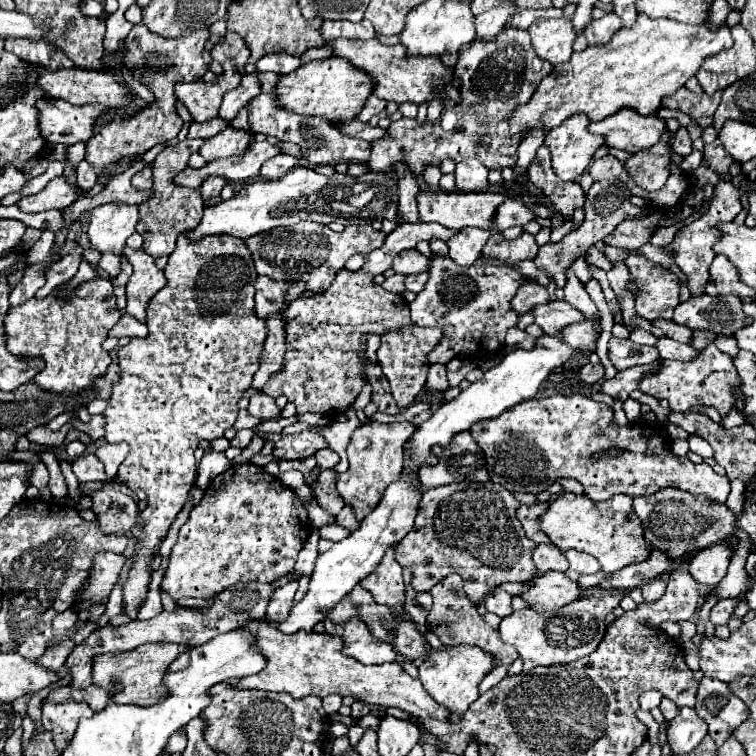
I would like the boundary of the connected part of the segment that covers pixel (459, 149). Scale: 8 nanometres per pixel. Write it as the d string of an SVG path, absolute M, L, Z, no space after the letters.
M508 27L506 31L500 31L496 41L472 41L468 45L464 45L460 49L458 55L458 63L454 67L454 75L460 81L460 101L454 103L450 99L444 101L444 111L440 115L440 119L436 121L424 121L418 123L418 119L400 119L394 121L388 129L386 129L386 137L380 137L378 141L372 143L372 155L370 155L370 169L372 171L392 171L396 163L404 163L410 167L410 171L414 171L414 175L422 175L422 169L426 165L440 165L444 159L454 159L456 163L462 163L466 159L478 159L484 167L488 169L506 169L506 167L514 167L518 161L516 149L522 141L522 137L514 137L508 131L510 125L510 117L514 113L516 107L524 105L530 101L530 97L534 95L536 87L540 85L540 81L552 71L552 65L540 57L536 57L532 45L530 45L530 35L528 31L516 29L516 27Z

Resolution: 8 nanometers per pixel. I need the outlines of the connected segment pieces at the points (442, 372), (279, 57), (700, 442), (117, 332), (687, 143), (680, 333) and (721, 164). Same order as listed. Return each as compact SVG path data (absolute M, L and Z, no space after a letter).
M430 365L426 387L430 391L446 391L448 379L446 379L446 365Z
M270 53L256 63L256 69L258 71L274 71L278 75L284 75L284 73L296 71L300 65L302 63L298 57L292 57L288 53Z
M691 436L688 442L690 451L700 455L703 459L713 457L714 451L706 440L699 436Z
M124 313L120 317L120 321L110 329L110 335L112 337L146 337L148 333L148 327L146 323L140 323L136 319L132 319L128 313Z
M680 127L678 129L678 133L674 135L674 143L672 145L674 145L674 151L678 155L682 155L682 157L686 157L686 155L692 153L692 139L690 139L686 127Z
M652 321L652 327L662 329L666 337L676 339L676 341L682 341L682 343L688 343L690 341L690 335L692 335L690 329L686 329L684 325L674 325L674 321Z
M718 139L714 143L710 143L710 145L706 145L702 155L704 155L704 161L708 163L708 167L712 171L716 171L718 175L728 173L728 167L732 165L732 157L724 151L724 147L722 147L722 143Z

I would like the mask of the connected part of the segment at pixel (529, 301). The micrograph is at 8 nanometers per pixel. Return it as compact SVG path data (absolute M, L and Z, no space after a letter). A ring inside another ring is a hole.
M526 283L526 285L522 285L522 287L518 289L518 293L514 295L514 299L512 299L512 309L514 309L518 315L522 315L522 313L530 311L532 307L536 307L536 305L540 305L540 303L548 303L548 301L550 301L548 291L546 291L542 285L538 285L538 283Z

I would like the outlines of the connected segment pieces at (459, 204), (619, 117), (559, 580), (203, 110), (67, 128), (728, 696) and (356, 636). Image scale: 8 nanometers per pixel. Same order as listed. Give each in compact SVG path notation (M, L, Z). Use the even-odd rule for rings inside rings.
M418 191L418 211L422 221L436 221L448 229L462 227L490 227L490 219L496 207L506 199L502 193L482 191L482 193L460 193L460 191Z
M620 109L618 113L588 125L590 133L602 135L608 147L628 153L636 153L658 143L664 127L666 123L656 115L642 117L640 113L634 113L634 109Z
M538 573L538 577L534 577L534 581L530 581L530 585L524 585L526 591L520 595L534 611L554 611L554 609L560 609L562 605L568 605L570 601L582 597L580 589L578 589L578 583L568 579L564 573Z
M226 61L222 67L224 71L216 81L204 82L200 79L194 83L176 83L174 87L178 101L192 113L194 121L198 123L206 123L218 117L222 95L234 89L242 79L242 73L234 69L232 61Z
M38 99L40 133L50 143L74 145L92 137L96 117L106 111L104 105L72 105L62 99Z
M704 677L698 687L698 701L696 713L708 723L708 735L720 747L732 731L748 717L746 705L734 697L726 683L718 679Z
M358 617L344 623L332 623L330 619L326 619L324 627L326 627L326 633L340 635L344 639L342 653L346 653L348 657L354 657L364 665L374 665L374 663L380 665L386 661L396 661L394 647L386 641L376 639L370 633L368 625Z

